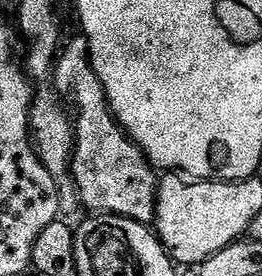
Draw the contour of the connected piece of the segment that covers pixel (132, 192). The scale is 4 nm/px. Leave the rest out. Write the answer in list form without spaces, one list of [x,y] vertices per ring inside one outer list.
[[[64,48],[62,52],[58,54],[57,60],[53,66],[53,84],[60,94],[69,102],[71,100],[70,108],[73,110],[73,124],[75,126],[75,151],[71,155],[71,174],[75,180],[75,189],[79,192],[79,199],[84,210],[90,211],[92,214],[98,215],[100,213],[112,213],[118,217],[128,217],[134,221],[142,221],[144,223],[154,222],[155,219],[155,190],[157,188],[157,173],[153,168],[150,161],[147,160],[143,155],[142,149],[123,132],[122,127],[120,127],[119,122],[116,121],[115,116],[111,114],[111,109],[107,105],[107,96],[105,91],[101,87],[101,83],[97,79],[97,75],[93,71],[90,60],[82,48],[79,49],[67,49]]]

